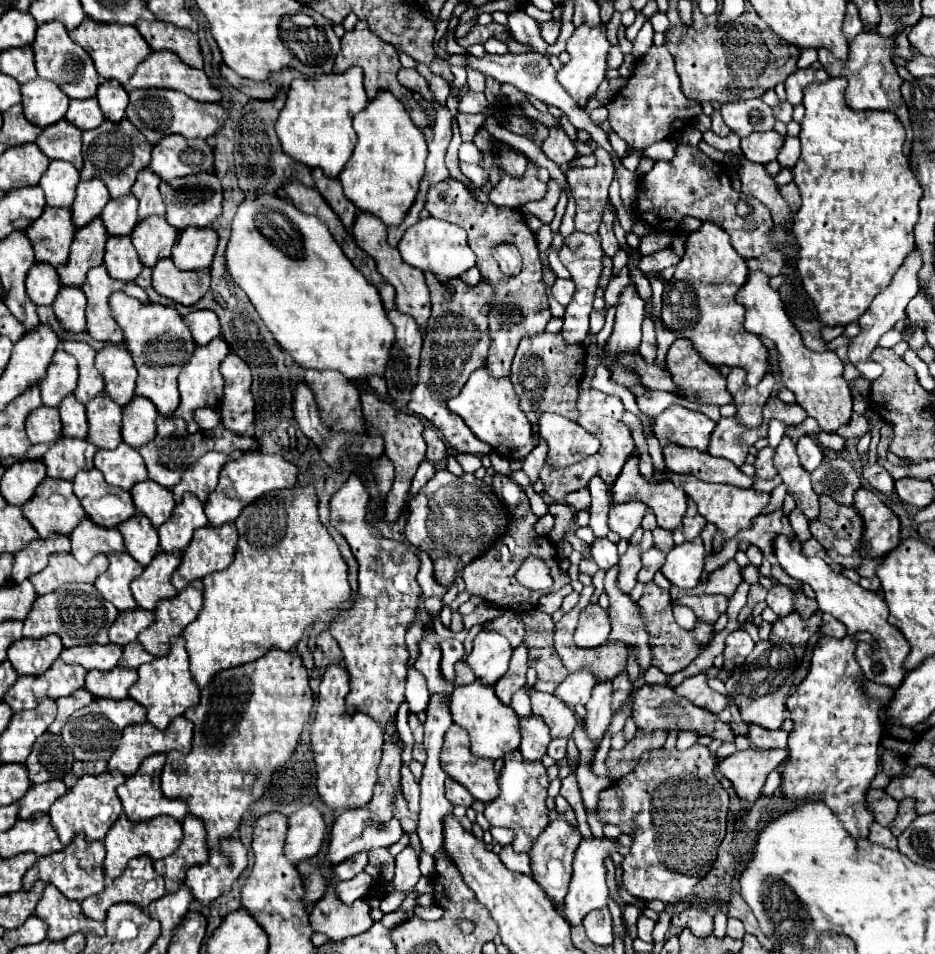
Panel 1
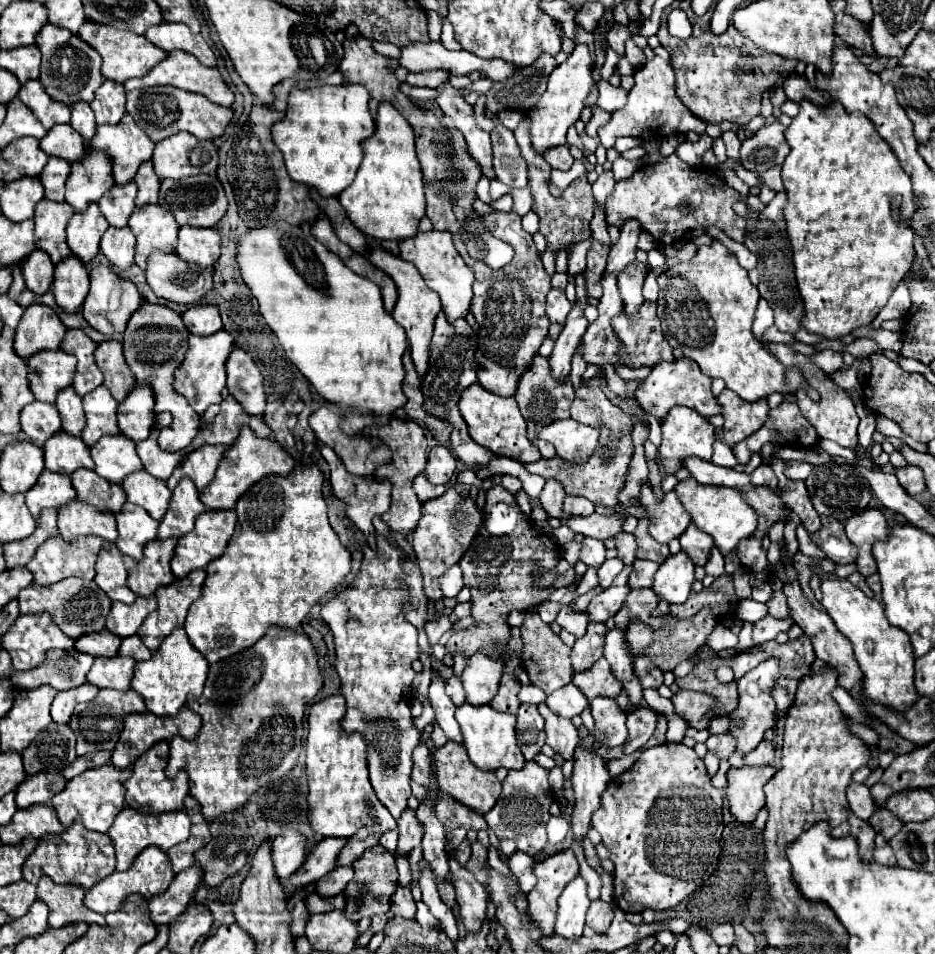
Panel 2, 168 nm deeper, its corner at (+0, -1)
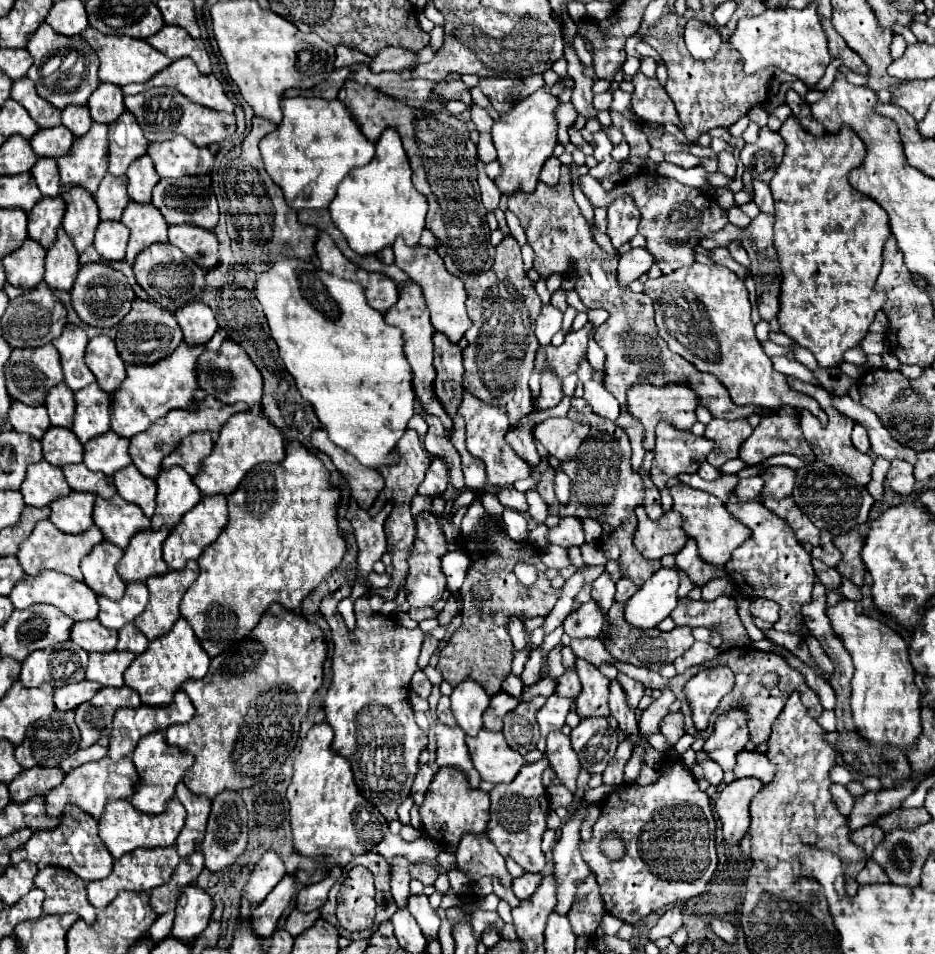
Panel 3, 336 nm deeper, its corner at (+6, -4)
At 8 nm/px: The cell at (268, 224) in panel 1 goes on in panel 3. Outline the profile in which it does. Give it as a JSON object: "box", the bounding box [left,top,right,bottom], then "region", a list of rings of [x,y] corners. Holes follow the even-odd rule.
{"box":[255,256,415,470],"region":[[[279,256],[269,272],[257,276],[255,292],[285,368],[295,378],[301,396],[311,402],[315,416],[327,430],[329,438],[353,454],[363,466],[377,470],[399,462],[395,446],[415,414],[413,372],[403,354],[401,330],[389,326],[383,320],[383,314],[365,302],[365,294],[361,294],[357,282],[345,282],[333,278],[333,274],[325,274],[325,270],[319,270],[317,258],[313,258],[313,262],[303,262],[299,258]]]}

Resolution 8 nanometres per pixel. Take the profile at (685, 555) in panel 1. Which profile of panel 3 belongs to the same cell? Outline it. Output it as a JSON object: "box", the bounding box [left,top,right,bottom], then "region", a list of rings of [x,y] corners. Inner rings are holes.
{"box":[625,568,679,628],"region":[[[671,568],[657,570],[625,604],[625,620],[633,628],[655,628],[677,606],[679,576]]]}

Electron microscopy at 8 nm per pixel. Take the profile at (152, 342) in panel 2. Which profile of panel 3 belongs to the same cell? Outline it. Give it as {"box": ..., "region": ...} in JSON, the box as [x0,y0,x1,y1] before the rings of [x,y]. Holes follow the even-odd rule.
{"box":[115,300,183,364],"region":[[[133,300],[131,312],[119,322],[115,344],[125,364],[153,364],[157,360],[163,360],[165,356],[173,354],[173,350],[183,340],[181,328],[175,320],[175,316],[147,300]]]}

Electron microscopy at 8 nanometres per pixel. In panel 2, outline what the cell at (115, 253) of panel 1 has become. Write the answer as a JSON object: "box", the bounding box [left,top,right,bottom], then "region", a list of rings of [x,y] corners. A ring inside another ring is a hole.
{"box":[101,227,135,269],"region":[[[109,227],[101,239],[101,253],[109,259],[117,269],[129,269],[135,257],[135,235],[129,227],[115,229]]]}

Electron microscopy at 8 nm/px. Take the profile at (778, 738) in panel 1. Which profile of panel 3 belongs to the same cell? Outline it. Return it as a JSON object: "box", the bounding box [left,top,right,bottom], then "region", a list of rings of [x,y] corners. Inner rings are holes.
{"box":[735,752,775,784],"region":[[[741,752],[737,754],[737,764],[735,764],[735,778],[745,778],[753,776],[761,780],[763,784],[769,784],[775,776],[775,768],[767,760],[765,754],[761,752]]]}

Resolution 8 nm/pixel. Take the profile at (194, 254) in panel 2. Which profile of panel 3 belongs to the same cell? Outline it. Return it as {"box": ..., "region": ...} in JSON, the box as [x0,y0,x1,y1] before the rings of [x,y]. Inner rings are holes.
{"box":[169,226,217,270],"region":[[[169,226],[169,242],[185,252],[197,266],[209,270],[217,266],[217,238],[211,230],[201,230],[199,226]]]}

